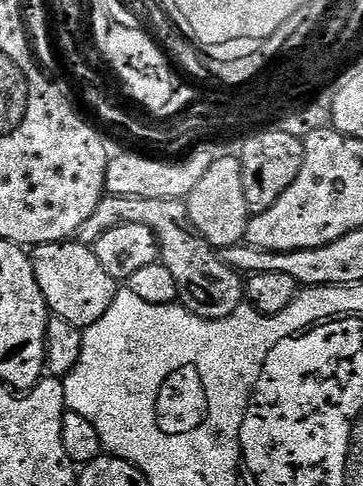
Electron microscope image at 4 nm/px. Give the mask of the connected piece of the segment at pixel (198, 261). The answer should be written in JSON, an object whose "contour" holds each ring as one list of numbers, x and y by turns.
{"contour":[[107,194,97,209,89,215,89,220,81,224,77,241,83,246,94,247,105,232,121,224,145,224,153,228,159,241,159,256,165,268,173,275,177,284,179,302,190,314,202,318,224,318,245,302,245,278,239,271,229,268,219,258,216,247,211,246,191,224,184,199,149,200,137,196,117,196]]}

